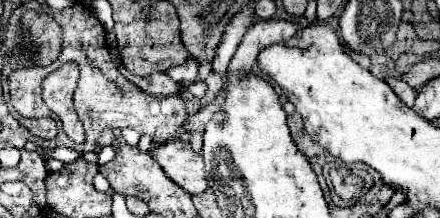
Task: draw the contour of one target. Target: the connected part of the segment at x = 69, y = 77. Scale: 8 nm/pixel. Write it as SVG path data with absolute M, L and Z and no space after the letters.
M75 63L61 65L43 81L43 99L61 120L66 135L80 144L85 140L85 132L73 104L75 75L79 75L79 67Z

